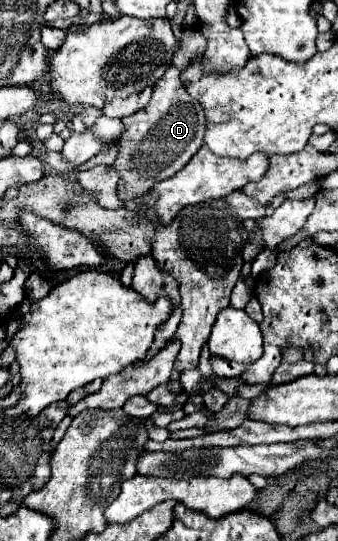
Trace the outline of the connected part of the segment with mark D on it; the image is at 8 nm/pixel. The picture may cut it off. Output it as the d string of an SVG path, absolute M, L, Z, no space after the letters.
M169 66L153 86L153 96L145 108L123 118L123 134L117 140L119 152L111 168L117 170L117 196L127 202L151 190L153 184L177 174L201 148L205 134L205 112L201 104L181 86L181 70Z

